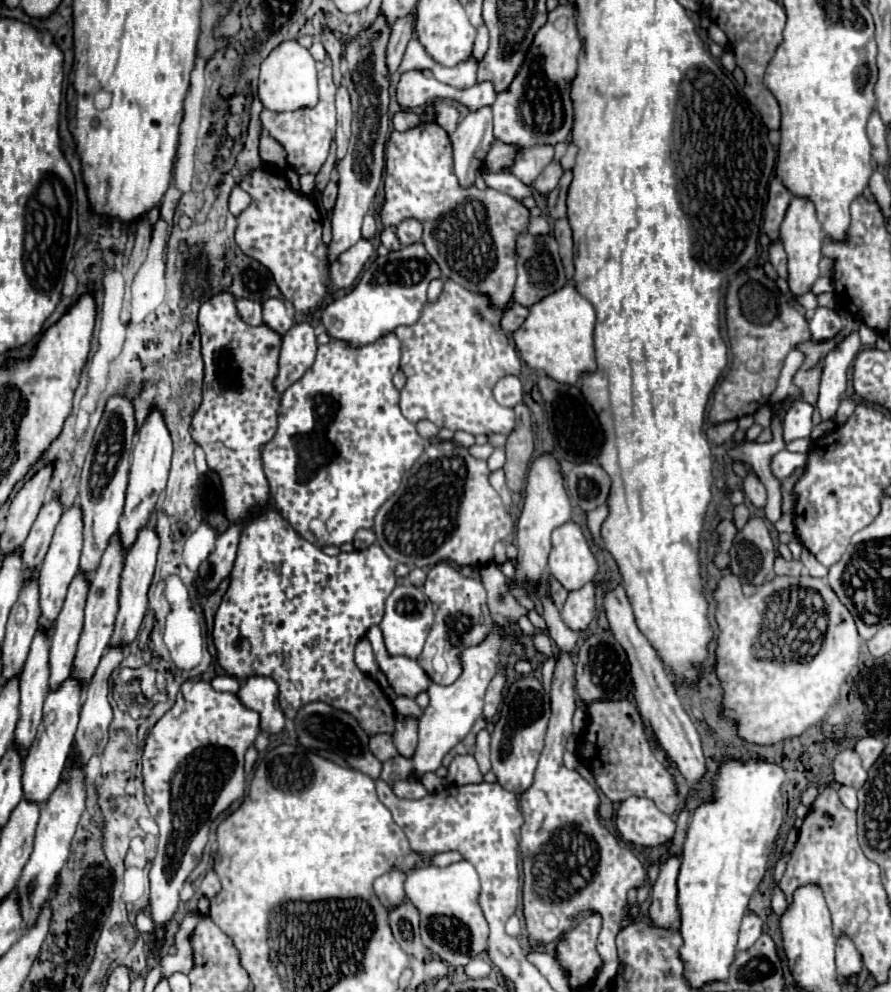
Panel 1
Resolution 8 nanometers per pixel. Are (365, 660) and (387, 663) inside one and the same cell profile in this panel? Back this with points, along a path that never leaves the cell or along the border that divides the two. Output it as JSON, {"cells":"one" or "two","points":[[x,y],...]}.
{"cells":"two","points":[[366,636],[368,638],[368,641],[370,641],[371,643],[372,649],[374,650],[374,655],[376,656],[376,661],[378,662],[380,673]]}

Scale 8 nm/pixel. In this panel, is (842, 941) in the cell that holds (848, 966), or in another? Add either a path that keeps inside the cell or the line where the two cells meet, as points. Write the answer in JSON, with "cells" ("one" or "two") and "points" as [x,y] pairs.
{"cells":"one","points":[[850,964]]}

